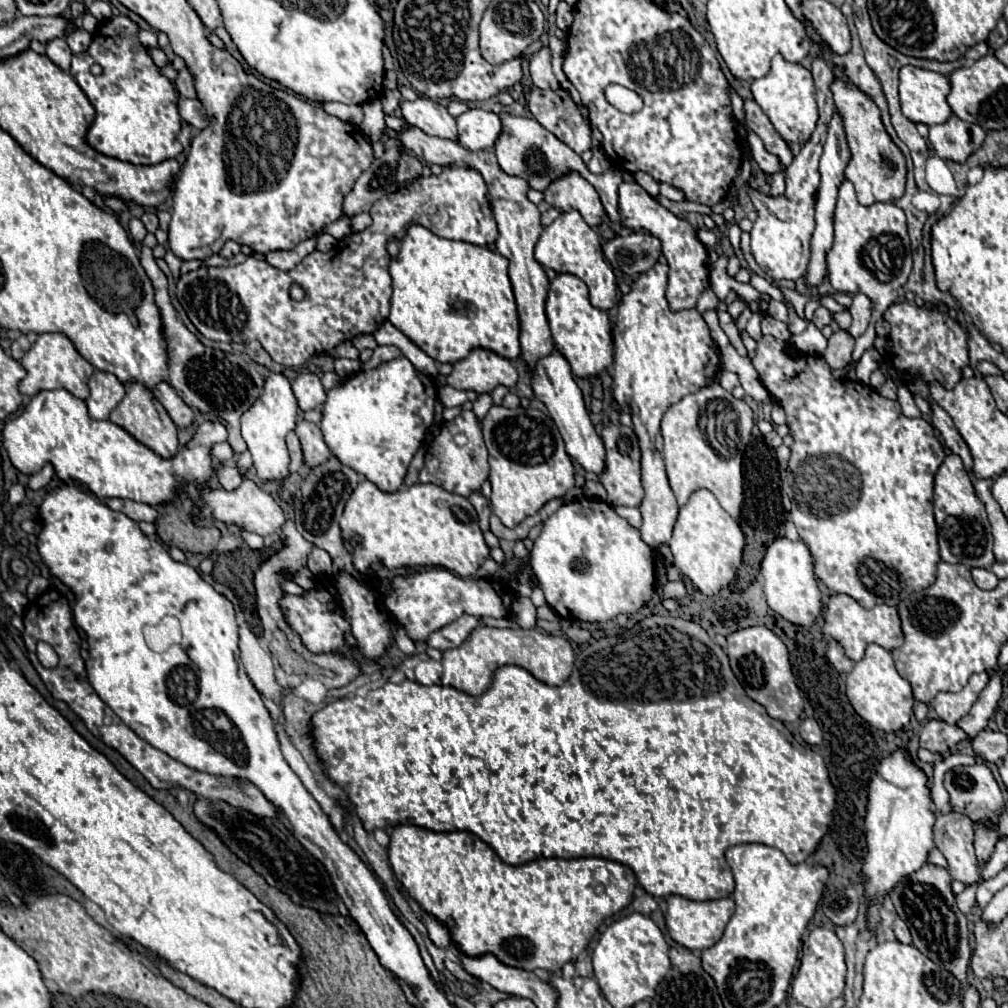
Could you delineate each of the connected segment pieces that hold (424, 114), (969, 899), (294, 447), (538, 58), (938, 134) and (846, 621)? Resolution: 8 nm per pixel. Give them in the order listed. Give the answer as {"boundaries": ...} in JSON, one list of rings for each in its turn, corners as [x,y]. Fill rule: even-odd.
{"boundaries":[[[[419,96],[415,102],[405,100],[401,104],[401,112],[409,124],[417,126],[429,136],[437,136],[443,140],[455,140],[455,142],[459,140],[455,118],[439,102]]],[[[969,886],[969,888],[965,888],[961,894],[957,894],[957,906],[959,906],[959,910],[963,912],[963,914],[967,914],[973,906],[975,906],[975,886]]],[[[289,432],[287,434],[287,448],[289,448],[289,456],[291,456],[291,464],[289,464],[289,470],[299,470],[301,464],[303,464],[303,452],[301,452],[301,444],[295,436],[295,432]]],[[[541,46],[531,58],[529,58],[529,72],[533,86],[537,88],[559,88],[559,82],[551,70],[551,50],[549,46]]],[[[955,114],[945,122],[929,128],[929,148],[941,160],[965,164],[967,158],[985,142],[985,130],[977,124],[963,122]]],[[[833,594],[829,598],[827,604],[827,612],[825,612],[825,626],[823,632],[837,640],[843,648],[845,654],[851,660],[861,660],[865,656],[865,648],[869,644],[879,644],[885,650],[895,650],[899,646],[903,646],[903,630],[901,630],[901,620],[899,620],[899,612],[897,608],[891,606],[875,606],[871,610],[859,606],[859,602],[855,602],[851,596],[847,594]]]]}

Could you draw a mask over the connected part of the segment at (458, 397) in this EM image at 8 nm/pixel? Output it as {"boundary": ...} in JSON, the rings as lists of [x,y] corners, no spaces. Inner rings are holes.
{"boundary":[[[441,386],[439,390],[439,400],[445,408],[453,408],[455,402],[475,402],[477,394],[473,394],[471,390],[455,390],[453,386]]]}

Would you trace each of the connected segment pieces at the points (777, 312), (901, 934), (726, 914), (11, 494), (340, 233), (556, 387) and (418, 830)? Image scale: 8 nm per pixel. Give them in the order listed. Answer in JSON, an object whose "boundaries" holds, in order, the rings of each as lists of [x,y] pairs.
{"boundaries":[[[[773,299],[769,302],[768,314],[783,322],[786,322],[788,319],[788,309],[786,306],[782,302]]],[[[901,918],[895,920],[895,924],[893,924],[893,932],[895,932],[895,938],[897,938],[899,942],[903,942],[903,944],[911,944],[909,928],[907,928],[907,924],[905,924]]],[[[669,896],[667,902],[669,902],[667,914],[665,914],[667,932],[677,944],[681,944],[689,950],[707,950],[709,946],[717,944],[727,922],[729,922],[729,918],[733,916],[733,910],[735,910],[733,898],[695,902],[695,900],[687,900],[683,896]]],[[[16,483],[8,492],[8,501],[12,506],[19,505],[24,500],[25,495],[25,487],[19,483]]],[[[342,216],[339,220],[327,226],[324,232],[331,234],[337,240],[341,240],[352,233],[351,220],[347,216]]],[[[553,350],[549,356],[543,356],[543,358],[537,360],[535,372],[533,372],[533,378],[531,378],[531,388],[533,388],[535,398],[541,400],[547,406],[553,422],[557,424],[557,428],[563,436],[567,454],[573,456],[587,472],[601,474],[603,468],[605,468],[603,442],[599,440],[591,420],[589,420],[587,408],[585,408],[585,402],[583,402],[583,394],[581,394],[579,386],[575,384],[573,374],[571,374],[571,366],[559,350]]],[[[397,824],[397,826],[393,826],[393,830],[391,830],[391,842],[387,846],[387,852],[389,852],[391,868],[393,868],[395,876],[397,876],[397,880],[407,888],[409,896],[425,912],[433,914],[437,920],[441,920],[451,930],[451,936],[453,936],[455,944],[467,956],[481,956],[485,952],[491,952],[503,964],[515,966],[515,968],[523,968],[523,970],[543,968],[547,972],[559,972],[563,964],[575,962],[575,958],[579,956],[581,950],[585,950],[585,946],[589,944],[589,940],[593,938],[593,934],[597,932],[597,928],[601,926],[601,922],[607,916],[619,912],[621,908],[625,908],[631,902],[633,890],[635,890],[635,884],[637,884],[633,870],[629,866],[623,866],[623,864],[613,862],[613,860],[603,860],[603,858],[573,858],[573,860],[541,858],[541,860],[533,860],[533,862],[527,862],[527,864],[521,864],[521,866],[511,866],[511,864],[505,864],[489,844],[485,844],[479,836],[475,836],[471,832],[431,832],[431,830],[425,830],[421,826],[413,826],[413,824]]]]}

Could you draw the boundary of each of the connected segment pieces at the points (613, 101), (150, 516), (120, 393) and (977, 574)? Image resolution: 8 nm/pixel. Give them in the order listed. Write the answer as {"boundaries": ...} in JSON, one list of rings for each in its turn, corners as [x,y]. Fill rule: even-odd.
{"boundaries":[[[[619,84],[607,86],[604,95],[612,106],[626,114],[637,112],[643,106],[641,98],[637,94],[633,94],[633,90],[619,86]]],[[[111,498],[111,500],[107,500],[107,506],[111,510],[127,514],[135,522],[155,522],[157,520],[157,510],[153,506],[149,506],[149,504],[139,504],[139,502],[133,502],[133,500]]],[[[95,370],[93,376],[89,378],[89,390],[91,390],[91,396],[87,398],[87,408],[93,420],[107,420],[111,410],[125,396],[123,382],[117,380],[117,376],[101,370]]],[[[971,570],[971,574],[973,574],[973,582],[981,590],[993,590],[999,584],[999,578],[991,570]]]]}

